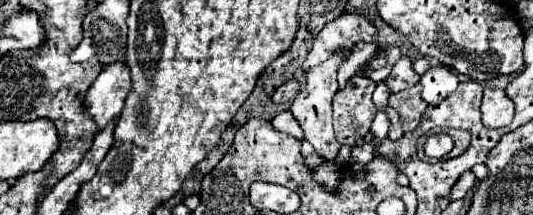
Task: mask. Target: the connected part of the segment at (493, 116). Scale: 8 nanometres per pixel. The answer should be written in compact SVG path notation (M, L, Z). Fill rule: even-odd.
M483 88L483 124L487 128L503 128L513 120L513 102L501 88Z

